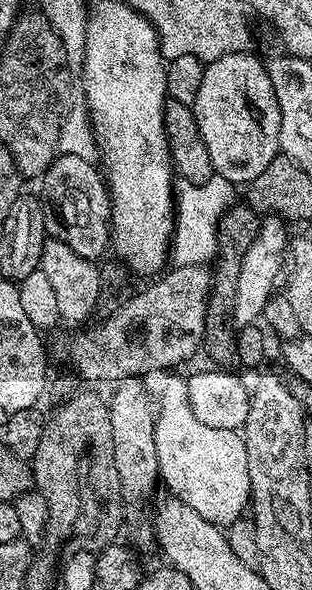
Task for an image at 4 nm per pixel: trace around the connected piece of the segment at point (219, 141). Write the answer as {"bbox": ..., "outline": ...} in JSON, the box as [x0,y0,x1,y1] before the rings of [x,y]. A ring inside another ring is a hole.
{"bbox":[191,51,281,187],"outline":[[[253,51],[224,53],[219,59],[208,62],[203,71],[203,84],[199,86],[199,95],[191,106],[199,135],[203,135],[203,143],[207,143],[207,155],[211,155],[213,172],[218,177],[227,179],[234,187],[248,186],[267,168],[267,163],[281,153],[279,139],[279,101],[275,99],[275,89],[271,87],[269,71],[264,60],[253,54]]]}

